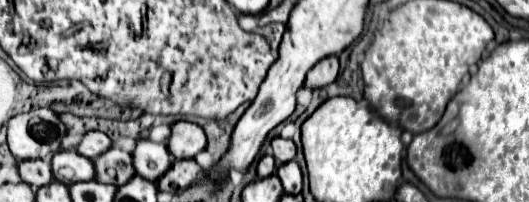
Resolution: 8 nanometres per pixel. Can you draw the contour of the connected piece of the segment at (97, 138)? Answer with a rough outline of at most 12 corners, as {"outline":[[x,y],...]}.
{"outline":[[88,132],[78,150],[94,160],[110,150],[112,140],[104,132]]}

